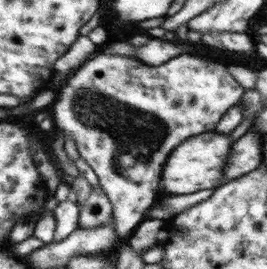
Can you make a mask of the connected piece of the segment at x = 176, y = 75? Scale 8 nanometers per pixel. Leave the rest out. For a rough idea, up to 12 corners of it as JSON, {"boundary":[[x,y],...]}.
{"boundary":[[101,52],[60,86],[75,140],[129,241],[173,150],[248,90],[189,52]]}

